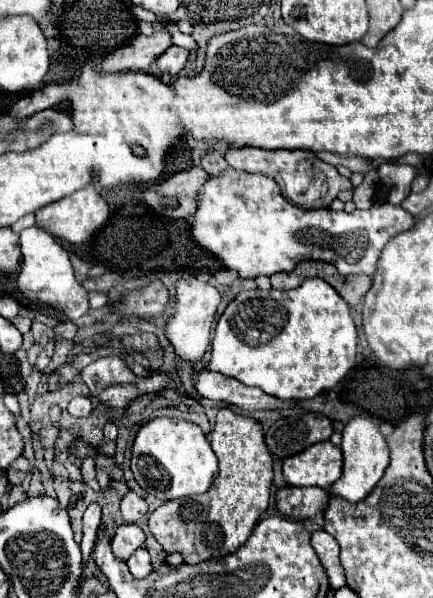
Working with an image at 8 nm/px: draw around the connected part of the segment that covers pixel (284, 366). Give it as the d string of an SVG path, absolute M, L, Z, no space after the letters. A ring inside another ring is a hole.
M307 278L301 286L289 292L271 288L269 292L249 290L237 294L221 314L211 346L209 370L231 376L245 386L257 386L279 400L307 400L335 388L355 364L357 328L347 302L325 280ZM247 338L257 338L257 346L249 344Z

